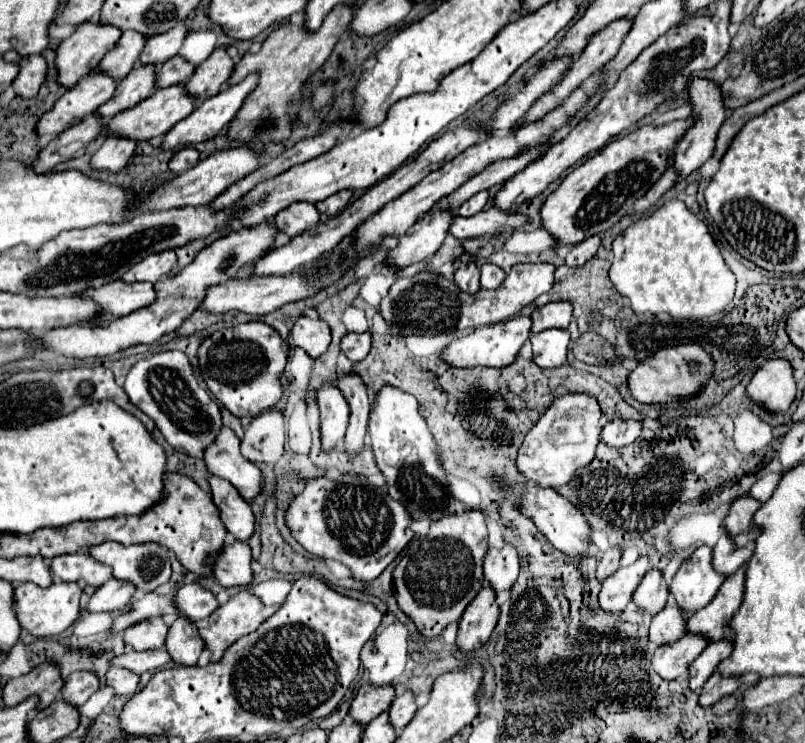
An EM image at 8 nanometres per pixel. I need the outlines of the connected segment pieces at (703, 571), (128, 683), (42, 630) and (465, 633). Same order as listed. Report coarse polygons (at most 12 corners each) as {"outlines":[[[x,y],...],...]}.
{"outlines":[[[700,546],[676,572],[670,594],[702,610],[724,584],[712,548]],[[110,668],[106,684],[116,694],[134,694],[140,676],[126,668]],[[68,582],[14,590],[18,622],[38,638],[78,620],[82,588]],[[482,586],[460,618],[456,644],[480,648],[498,624],[496,592]]]}

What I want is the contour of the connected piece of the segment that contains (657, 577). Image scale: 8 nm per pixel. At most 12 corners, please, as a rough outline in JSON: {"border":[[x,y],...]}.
{"border":[[650,568],[634,592],[634,602],[652,614],[668,600],[668,582]]}

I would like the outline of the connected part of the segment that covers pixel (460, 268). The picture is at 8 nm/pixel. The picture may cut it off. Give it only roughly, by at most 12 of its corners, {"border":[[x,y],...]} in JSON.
{"border":[[472,256],[458,258],[454,282],[462,292],[480,290],[480,270]]}

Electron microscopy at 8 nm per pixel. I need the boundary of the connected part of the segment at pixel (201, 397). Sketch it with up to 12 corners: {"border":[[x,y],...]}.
{"border":[[182,352],[136,362],[124,392],[166,442],[202,458],[218,404]]}

